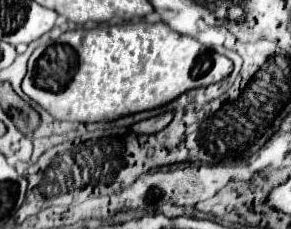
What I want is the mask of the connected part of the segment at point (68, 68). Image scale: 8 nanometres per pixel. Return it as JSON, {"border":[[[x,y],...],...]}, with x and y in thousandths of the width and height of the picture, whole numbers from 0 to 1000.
{"border":[[[447,92],[419,109],[351,109],[330,127],[247,127],[213,144],[192,179],[165,179],[124,205],[103,240],[96,310],[76,345],[76,397],[206,528],[323,537],[392,528],[426,502],[557,467],[612,415],[674,380],[749,362],[790,319],[797,266],[784,249],[749,240],[660,162],[632,162],[591,135],[584,118],[570,118],[570,100]]]}

